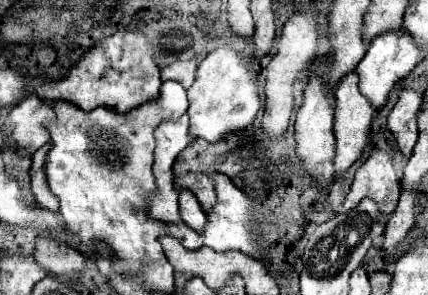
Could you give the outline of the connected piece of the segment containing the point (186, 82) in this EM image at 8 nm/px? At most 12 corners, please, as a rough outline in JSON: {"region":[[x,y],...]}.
{"region":[[198,59],[176,61],[160,69],[162,81],[174,79],[190,89]]}

